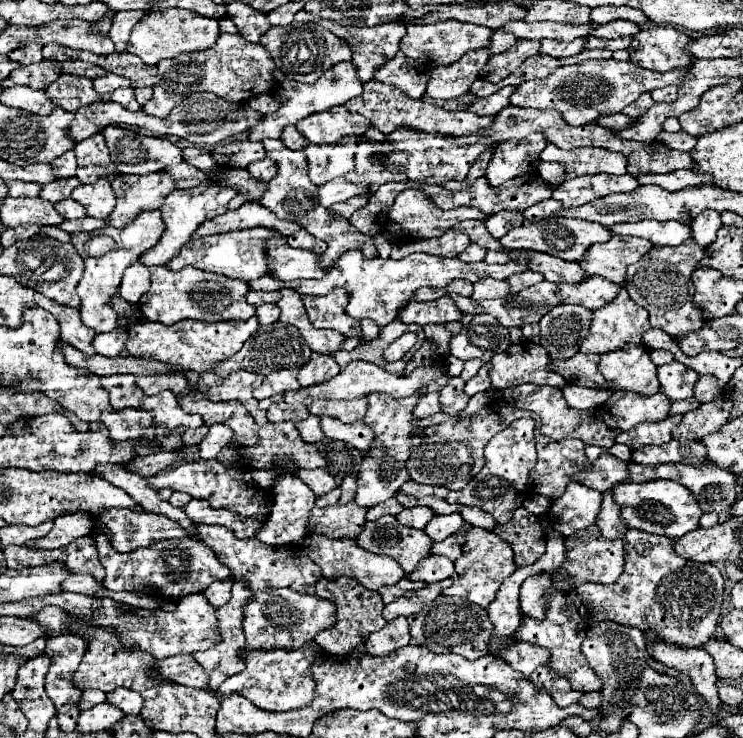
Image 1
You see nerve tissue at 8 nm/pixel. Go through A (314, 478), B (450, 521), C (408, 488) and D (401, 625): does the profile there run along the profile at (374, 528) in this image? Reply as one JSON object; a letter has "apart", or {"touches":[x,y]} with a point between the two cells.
{"A":"apart","B":{"touches":[428,536]},"C":"apart","D":"apart"}

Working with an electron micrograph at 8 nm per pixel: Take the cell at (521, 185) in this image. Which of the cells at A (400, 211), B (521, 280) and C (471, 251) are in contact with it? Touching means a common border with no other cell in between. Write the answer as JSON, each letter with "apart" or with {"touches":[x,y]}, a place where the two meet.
{"A":{"touches":[452,208]},"B":"apart","C":"apart"}

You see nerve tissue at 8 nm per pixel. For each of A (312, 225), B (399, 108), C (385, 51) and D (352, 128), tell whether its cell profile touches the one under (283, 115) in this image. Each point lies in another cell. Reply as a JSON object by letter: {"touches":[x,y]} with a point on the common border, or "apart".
{"A":{"touches":[271,138]},"B":{"touches":[355,97]},"C":{"touches":[357,71]},"D":{"touches":[318,112]}}

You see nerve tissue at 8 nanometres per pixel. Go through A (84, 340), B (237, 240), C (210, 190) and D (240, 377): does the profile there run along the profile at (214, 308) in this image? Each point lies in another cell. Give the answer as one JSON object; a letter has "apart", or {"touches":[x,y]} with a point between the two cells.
{"A":"apart","B":{"touches":[206,270]},"C":{"touches":[157,265]},"D":"apart"}

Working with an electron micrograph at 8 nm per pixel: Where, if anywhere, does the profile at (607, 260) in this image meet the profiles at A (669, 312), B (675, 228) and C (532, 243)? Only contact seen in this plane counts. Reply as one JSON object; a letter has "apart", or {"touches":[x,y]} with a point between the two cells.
{"A":{"touches":[636,262]},"B":{"touches":[635,236]},"C":{"touches":[593,245]}}

